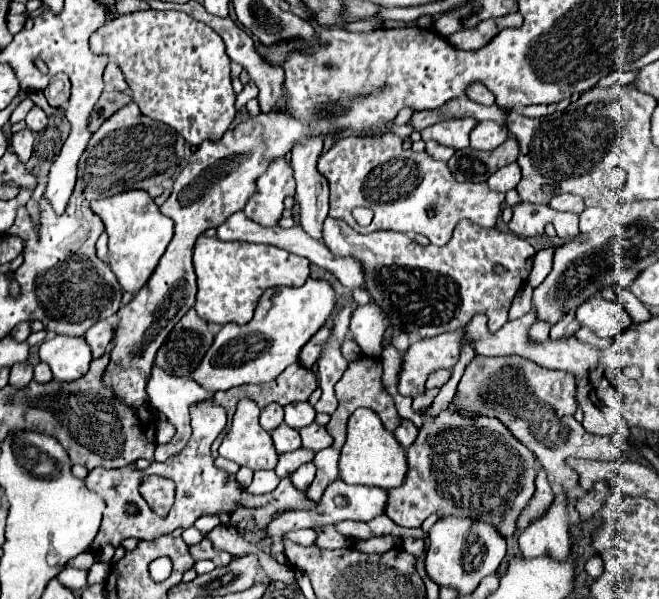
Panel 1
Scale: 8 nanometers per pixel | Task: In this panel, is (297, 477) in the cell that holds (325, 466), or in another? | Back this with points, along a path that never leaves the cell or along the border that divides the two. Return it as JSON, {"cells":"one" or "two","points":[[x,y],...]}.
{"cells":"two","points":[[306,491],[310,487],[310,484],[312,484],[312,482],[314,481],[316,475],[316,465],[313,462]]}

